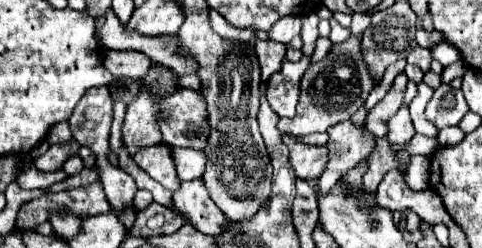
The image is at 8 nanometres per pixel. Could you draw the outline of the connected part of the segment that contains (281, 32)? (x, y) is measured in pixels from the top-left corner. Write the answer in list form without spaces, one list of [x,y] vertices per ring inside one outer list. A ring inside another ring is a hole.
[[[282,17],[274,27],[272,27],[272,39],[280,43],[290,43],[294,35],[300,33],[300,17]]]

